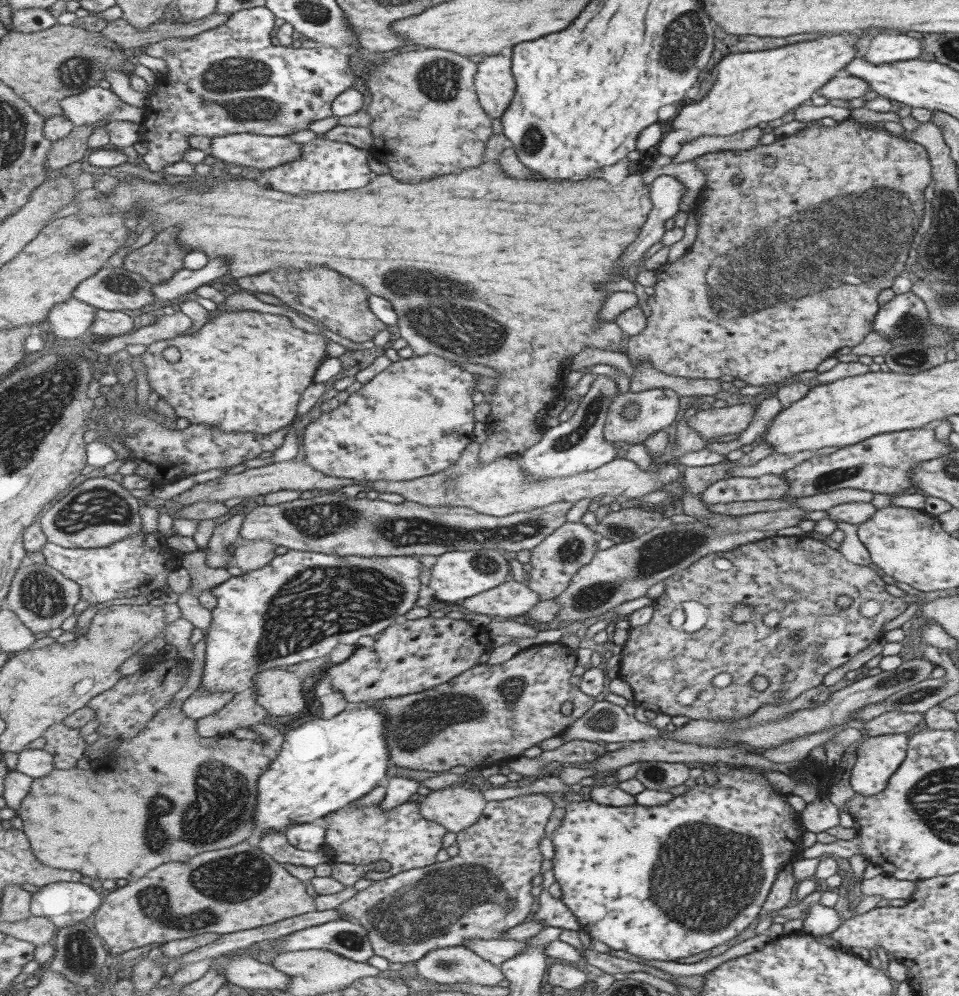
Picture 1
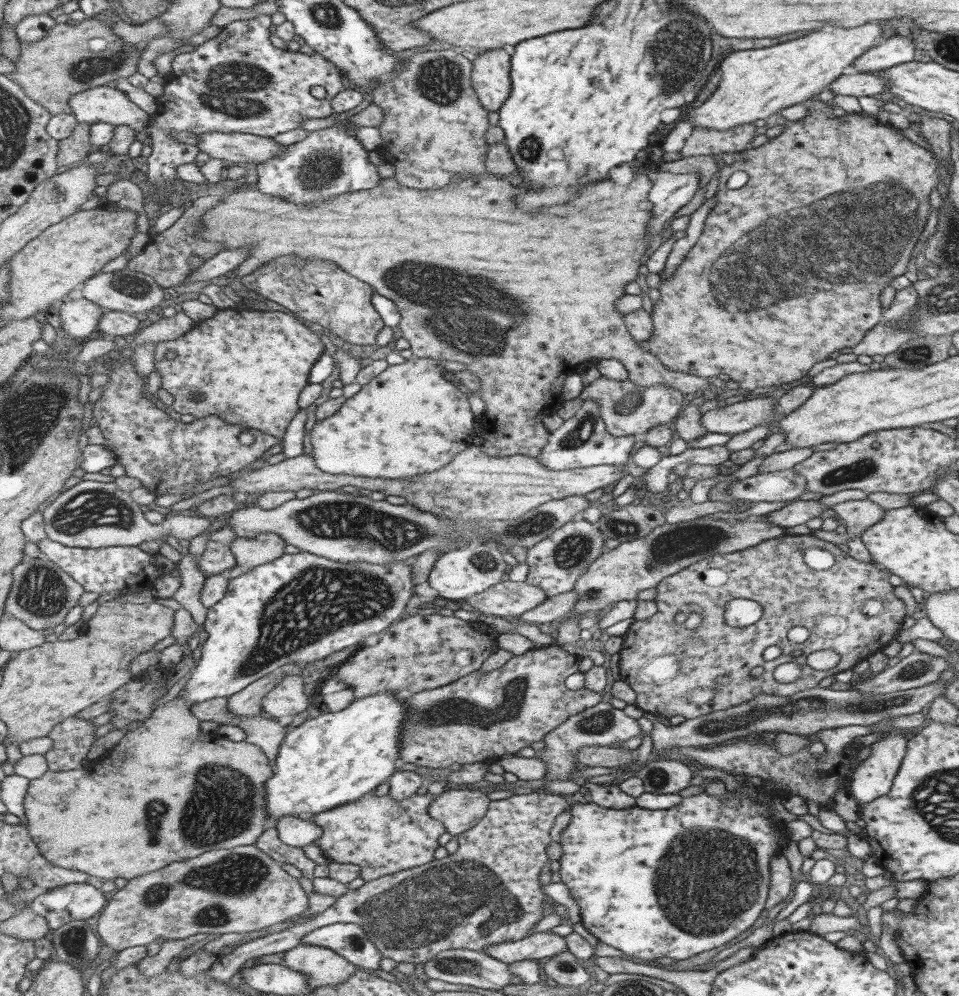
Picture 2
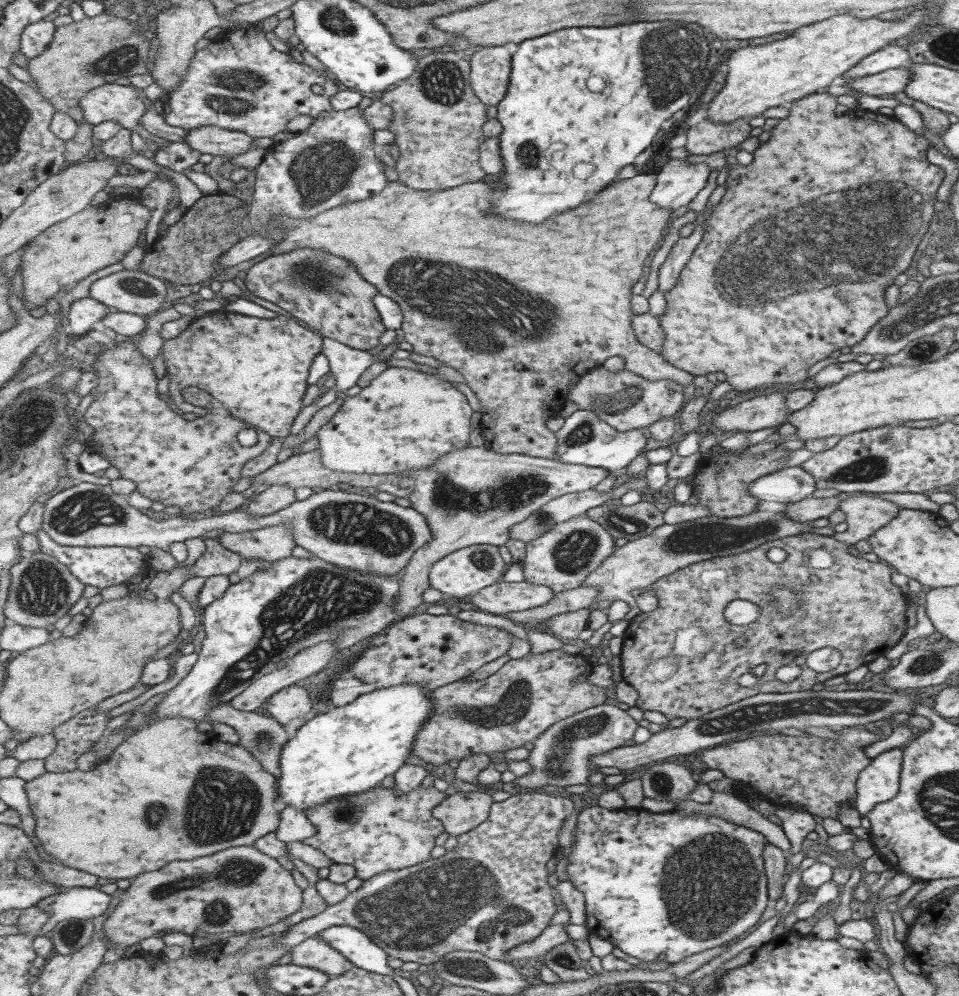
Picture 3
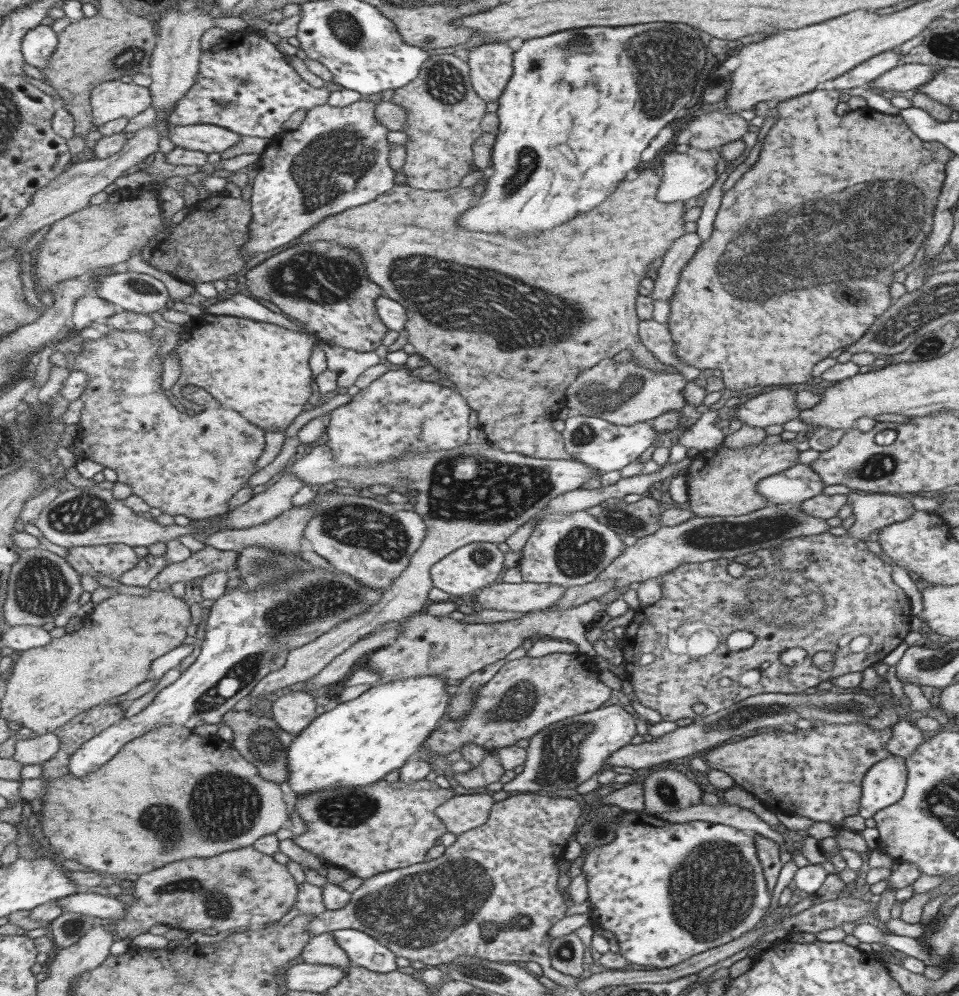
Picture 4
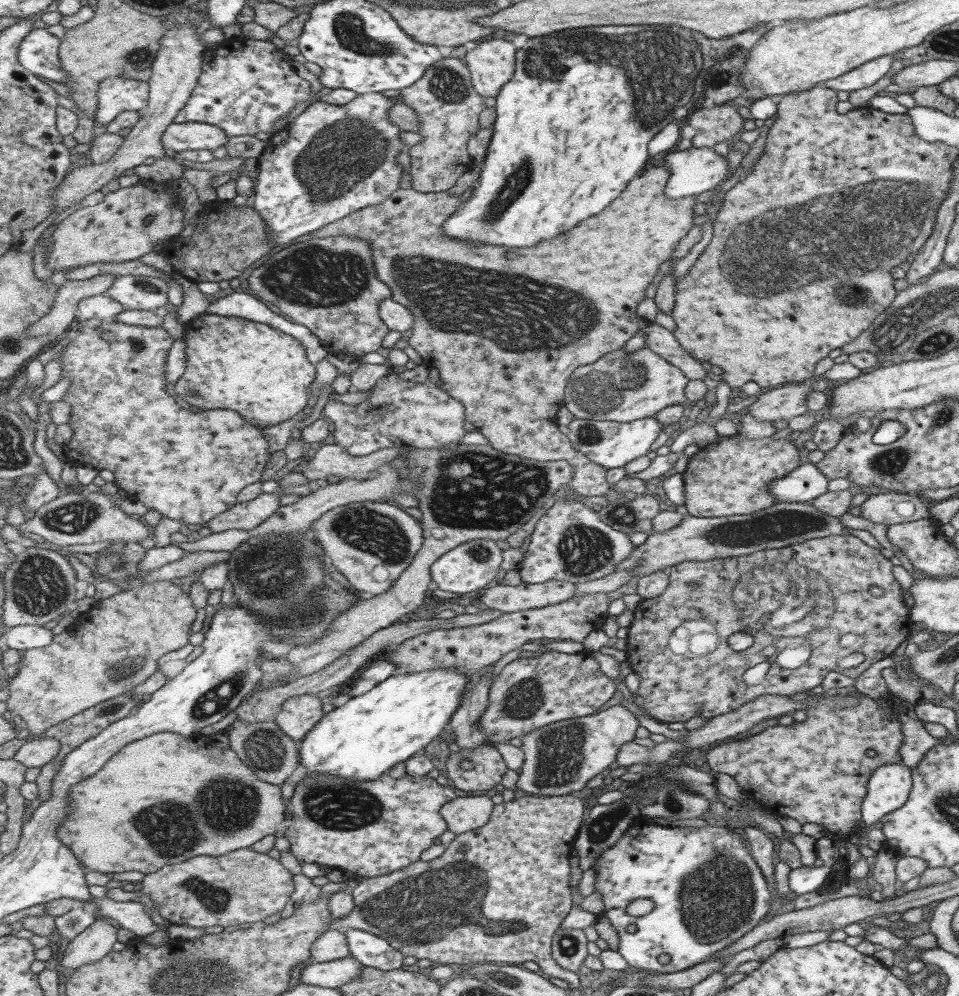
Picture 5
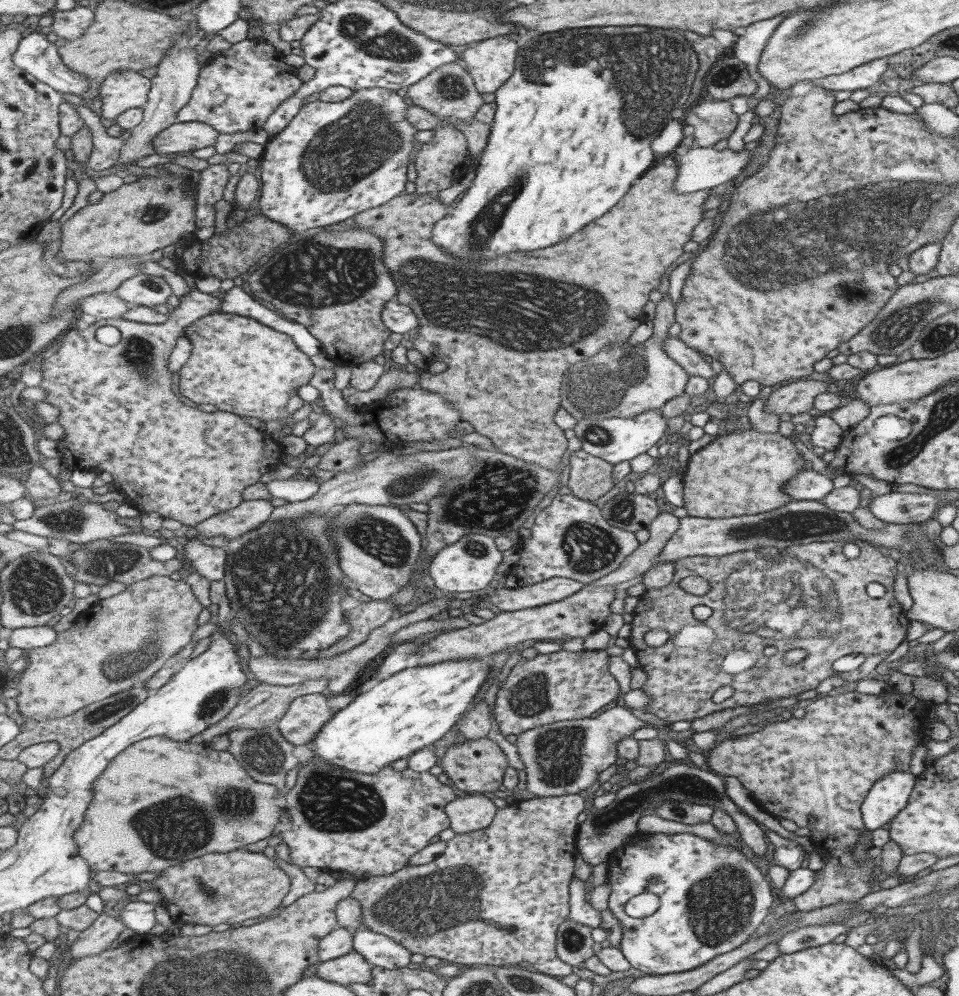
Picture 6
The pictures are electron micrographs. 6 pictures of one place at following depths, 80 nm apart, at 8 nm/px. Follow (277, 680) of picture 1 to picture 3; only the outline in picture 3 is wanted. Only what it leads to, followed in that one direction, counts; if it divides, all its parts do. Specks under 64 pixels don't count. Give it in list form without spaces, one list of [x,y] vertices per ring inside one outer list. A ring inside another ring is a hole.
[[[301,684],[291,685],[276,692],[264,707],[263,712],[277,719],[283,726],[289,728],[289,722],[295,718],[303,718],[313,710],[313,702],[309,690]]]

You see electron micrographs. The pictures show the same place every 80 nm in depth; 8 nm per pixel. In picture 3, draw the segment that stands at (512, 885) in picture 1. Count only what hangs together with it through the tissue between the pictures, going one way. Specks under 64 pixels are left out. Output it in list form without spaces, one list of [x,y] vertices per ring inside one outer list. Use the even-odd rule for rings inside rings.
[[[542,792],[510,795],[501,802],[494,802],[490,818],[473,831],[459,836],[459,846],[455,850],[453,848],[453,852],[449,852],[445,858],[373,876],[356,891],[349,893],[341,904],[327,906],[327,910],[321,914],[283,932],[280,944],[292,949],[329,927],[351,926],[367,933],[391,958],[405,962],[433,965],[455,951],[482,952],[495,960],[506,960],[509,948],[533,940],[545,930],[547,922],[557,912],[555,898],[545,880],[545,862],[553,858],[557,831],[563,819],[574,816],[574,811],[568,795]]]

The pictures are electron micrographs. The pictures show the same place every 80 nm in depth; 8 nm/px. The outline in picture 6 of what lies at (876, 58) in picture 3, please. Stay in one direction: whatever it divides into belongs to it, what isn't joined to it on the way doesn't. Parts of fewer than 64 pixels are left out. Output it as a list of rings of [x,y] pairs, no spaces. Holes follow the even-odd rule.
[[[881,57],[865,62],[865,64],[860,64],[843,74],[820,78],[815,84],[832,92],[837,90],[853,91],[860,88],[865,89],[867,86],[875,84],[887,67],[888,62],[886,57]]]

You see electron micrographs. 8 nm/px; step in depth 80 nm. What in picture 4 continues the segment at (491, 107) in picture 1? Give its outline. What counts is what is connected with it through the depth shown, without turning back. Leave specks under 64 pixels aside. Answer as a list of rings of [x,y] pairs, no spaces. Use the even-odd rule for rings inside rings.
[[[489,41],[468,53],[470,77],[478,95],[495,102],[511,76],[511,48],[504,42]]]

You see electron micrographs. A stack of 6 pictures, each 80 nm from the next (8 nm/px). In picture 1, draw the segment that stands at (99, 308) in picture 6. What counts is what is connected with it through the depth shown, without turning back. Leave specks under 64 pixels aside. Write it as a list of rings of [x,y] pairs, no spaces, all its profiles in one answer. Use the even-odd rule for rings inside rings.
[[[73,296],[64,303],[58,304],[48,315],[50,329],[59,339],[76,338],[89,340],[92,338],[92,324],[98,308],[77,300]]]

